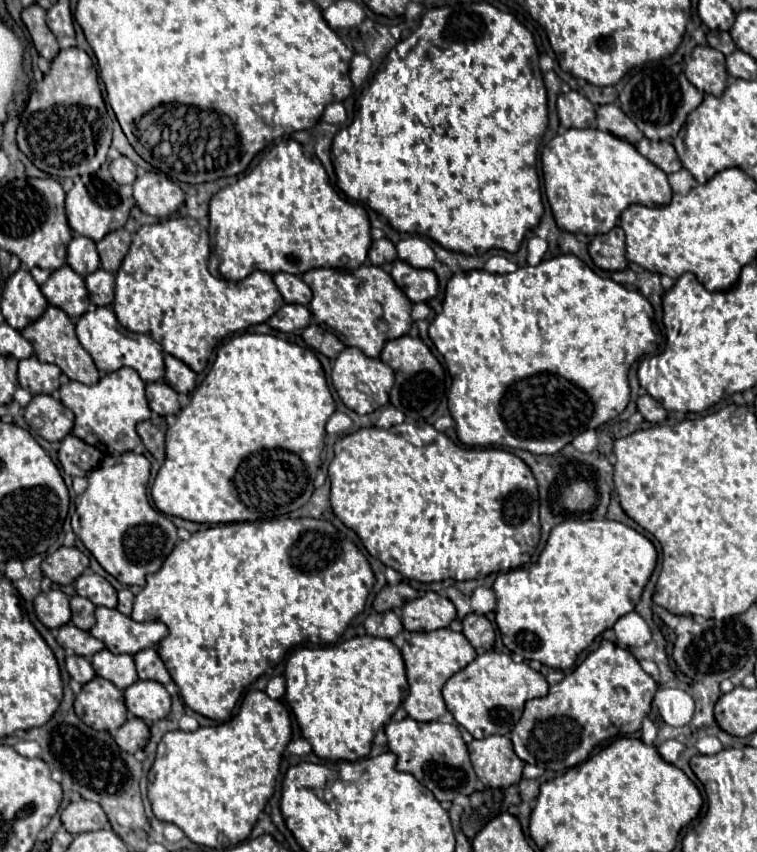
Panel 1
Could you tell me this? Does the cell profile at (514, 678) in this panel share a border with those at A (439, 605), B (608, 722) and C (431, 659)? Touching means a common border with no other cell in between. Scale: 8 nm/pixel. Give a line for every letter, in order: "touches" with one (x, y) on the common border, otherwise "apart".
A: apart
B: touches (524, 705)
C: touches (450, 677)

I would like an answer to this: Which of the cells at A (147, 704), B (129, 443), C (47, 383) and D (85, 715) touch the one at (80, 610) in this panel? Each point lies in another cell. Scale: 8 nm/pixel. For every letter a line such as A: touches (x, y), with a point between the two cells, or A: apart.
A: apart
B: apart
C: apart
D: apart

